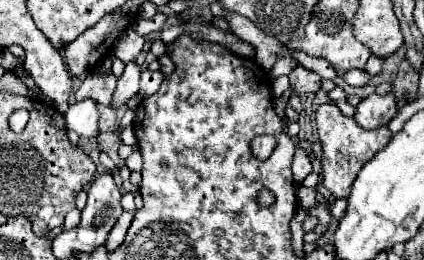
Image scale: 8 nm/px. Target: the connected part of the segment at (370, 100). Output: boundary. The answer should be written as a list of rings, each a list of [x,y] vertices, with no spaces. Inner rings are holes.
[[[392,93],[386,95],[368,95],[364,97],[354,113],[356,123],[362,129],[376,129],[376,127],[384,127],[390,123],[390,119],[398,113],[396,109],[396,97]]]

